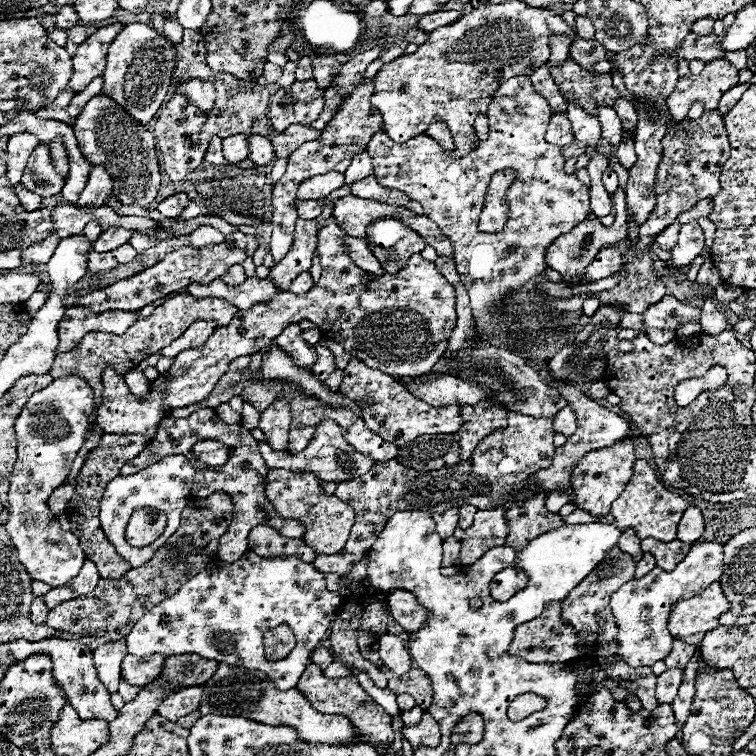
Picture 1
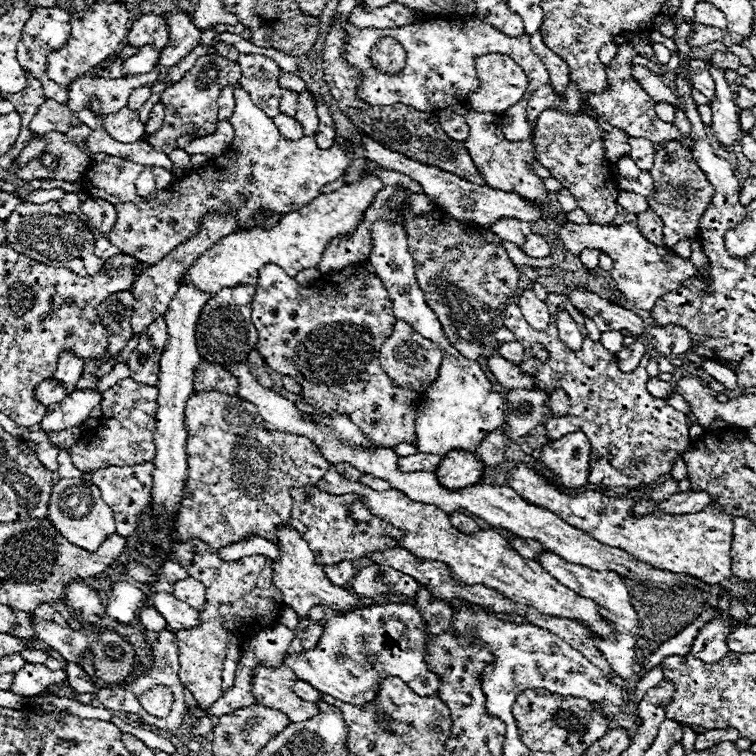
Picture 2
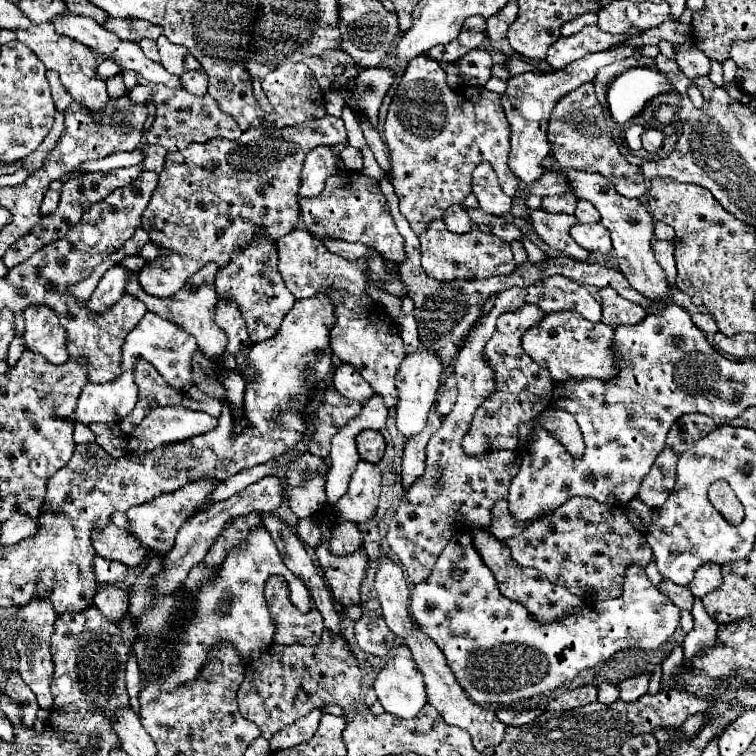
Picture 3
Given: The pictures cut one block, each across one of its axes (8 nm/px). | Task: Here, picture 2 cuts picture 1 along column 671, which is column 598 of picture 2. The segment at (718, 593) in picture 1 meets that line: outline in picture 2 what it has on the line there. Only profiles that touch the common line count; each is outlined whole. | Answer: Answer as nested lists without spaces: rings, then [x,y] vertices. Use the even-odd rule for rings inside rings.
[[[330,466],[315,485],[324,492],[354,492],[362,496],[366,508],[370,508],[374,516],[382,516],[382,520],[394,524],[394,528],[402,528],[402,532],[406,532],[406,536],[402,538],[402,548],[418,556],[418,560],[438,560],[446,564],[450,568],[450,574],[464,584],[486,584],[488,588],[502,592],[506,598],[518,604],[532,606],[542,614],[582,620],[602,636],[612,632],[612,626],[606,624],[606,620],[598,620],[598,608],[590,598],[580,596],[558,580],[554,580],[538,562],[522,558],[514,548],[510,548],[510,542],[494,530],[464,534],[456,530],[450,524],[448,514],[436,508],[434,504],[414,502],[394,488],[386,492],[376,492],[372,488],[366,488],[364,484],[346,480],[342,474],[334,472],[334,466]]]

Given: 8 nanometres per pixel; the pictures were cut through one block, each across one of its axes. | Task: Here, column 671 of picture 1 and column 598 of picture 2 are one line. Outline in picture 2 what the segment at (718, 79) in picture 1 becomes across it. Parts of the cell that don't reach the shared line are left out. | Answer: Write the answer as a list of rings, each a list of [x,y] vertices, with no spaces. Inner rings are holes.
[[[618,44],[618,56],[606,66],[606,76],[608,76],[608,90],[590,96],[590,106],[598,112],[598,116],[604,116],[610,124],[622,128],[628,136],[642,136],[646,140],[650,140],[654,146],[662,144],[662,142],[680,142],[686,144],[686,148],[692,150],[692,144],[696,142],[696,138],[688,136],[684,138],[682,132],[678,132],[678,128],[674,128],[674,124],[662,122],[656,116],[656,102],[642,90],[642,86],[632,78],[630,68],[632,68],[632,58],[638,56],[638,52],[634,50],[634,46],[630,44]]]

